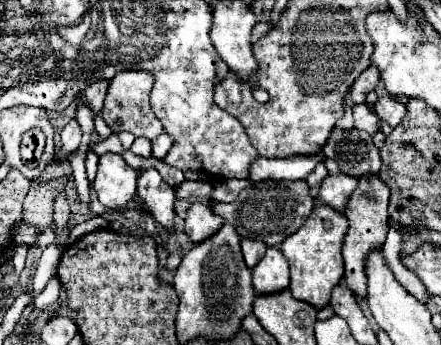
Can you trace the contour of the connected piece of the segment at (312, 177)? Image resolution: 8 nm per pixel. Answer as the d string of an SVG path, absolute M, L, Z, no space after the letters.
M318 163L318 165L314 167L314 171L306 177L306 181L308 181L308 185L310 185L310 187L314 187L314 185L318 185L326 175L328 175L328 171L326 171L324 163Z

